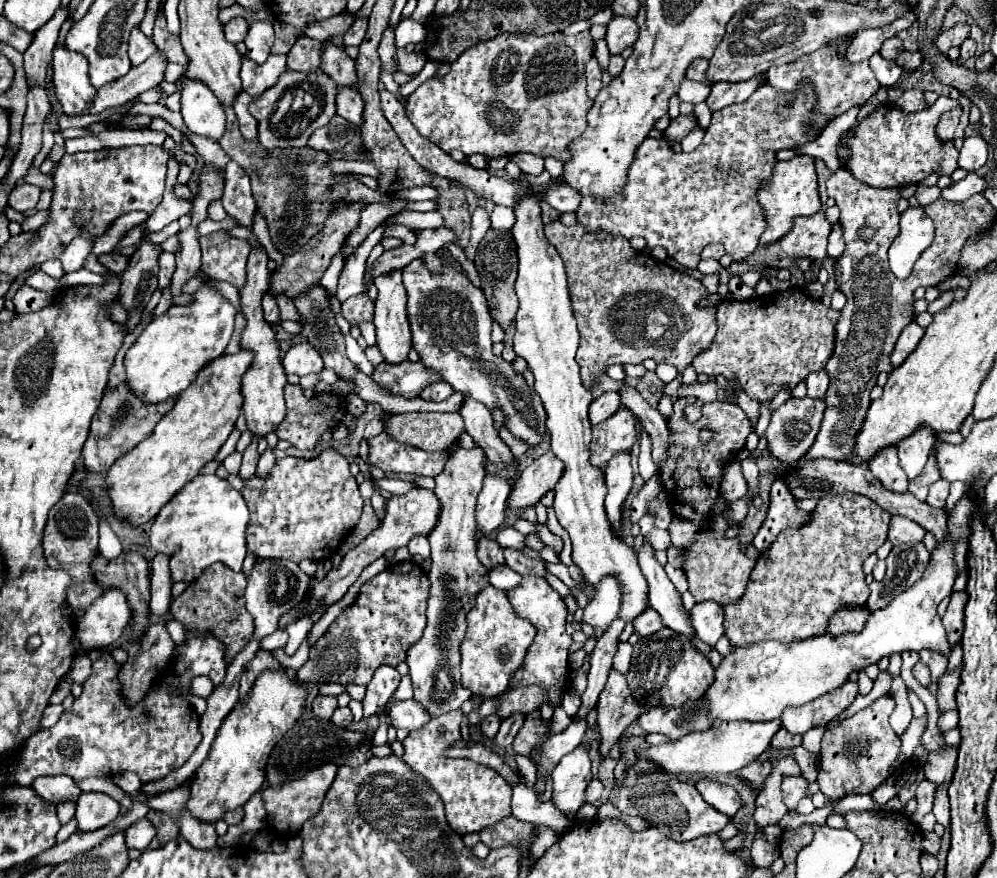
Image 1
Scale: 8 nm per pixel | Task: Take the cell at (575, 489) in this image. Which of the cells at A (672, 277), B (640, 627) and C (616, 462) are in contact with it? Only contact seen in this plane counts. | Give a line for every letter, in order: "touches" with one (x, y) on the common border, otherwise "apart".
A: touches (570, 303)
B: touches (640, 614)
C: touches (604, 508)

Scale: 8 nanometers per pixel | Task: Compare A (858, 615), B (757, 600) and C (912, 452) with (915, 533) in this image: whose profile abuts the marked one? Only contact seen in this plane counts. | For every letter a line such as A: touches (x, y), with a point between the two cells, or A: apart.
A: apart
B: touches (887, 527)
C: apart

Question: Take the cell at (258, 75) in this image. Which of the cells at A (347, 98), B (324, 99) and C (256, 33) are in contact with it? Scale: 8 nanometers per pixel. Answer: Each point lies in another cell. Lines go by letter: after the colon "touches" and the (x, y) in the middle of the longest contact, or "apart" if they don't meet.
A: apart
B: touches (271, 85)
C: touches (255, 61)

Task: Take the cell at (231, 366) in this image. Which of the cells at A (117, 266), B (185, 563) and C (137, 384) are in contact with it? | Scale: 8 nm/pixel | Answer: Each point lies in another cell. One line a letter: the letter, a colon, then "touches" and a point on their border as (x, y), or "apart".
A: apart
B: touches (173, 497)
C: touches (198, 372)

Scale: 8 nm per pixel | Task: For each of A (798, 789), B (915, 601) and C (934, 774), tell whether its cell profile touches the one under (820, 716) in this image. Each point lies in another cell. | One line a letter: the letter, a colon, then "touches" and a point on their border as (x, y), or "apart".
A: apart
B: touches (814, 698)
C: apart

